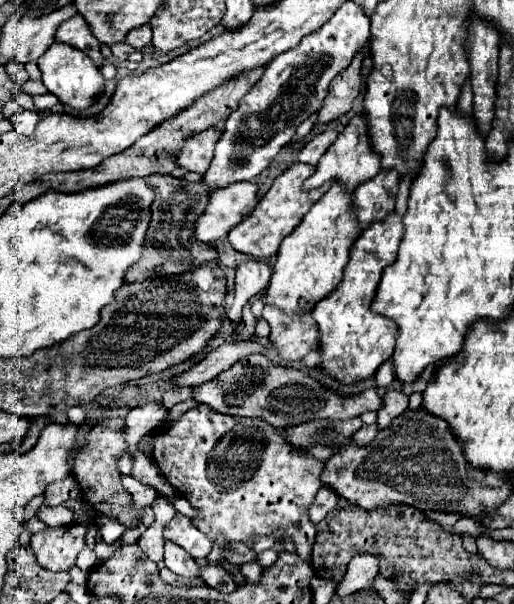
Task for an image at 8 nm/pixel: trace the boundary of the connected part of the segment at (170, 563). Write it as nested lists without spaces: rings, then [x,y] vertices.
[[[166,544],[164,546],[164,562],[166,562],[166,568],[170,568],[172,572],[176,572],[180,576],[200,578],[200,566],[196,564],[196,560],[190,558],[176,544]]]

